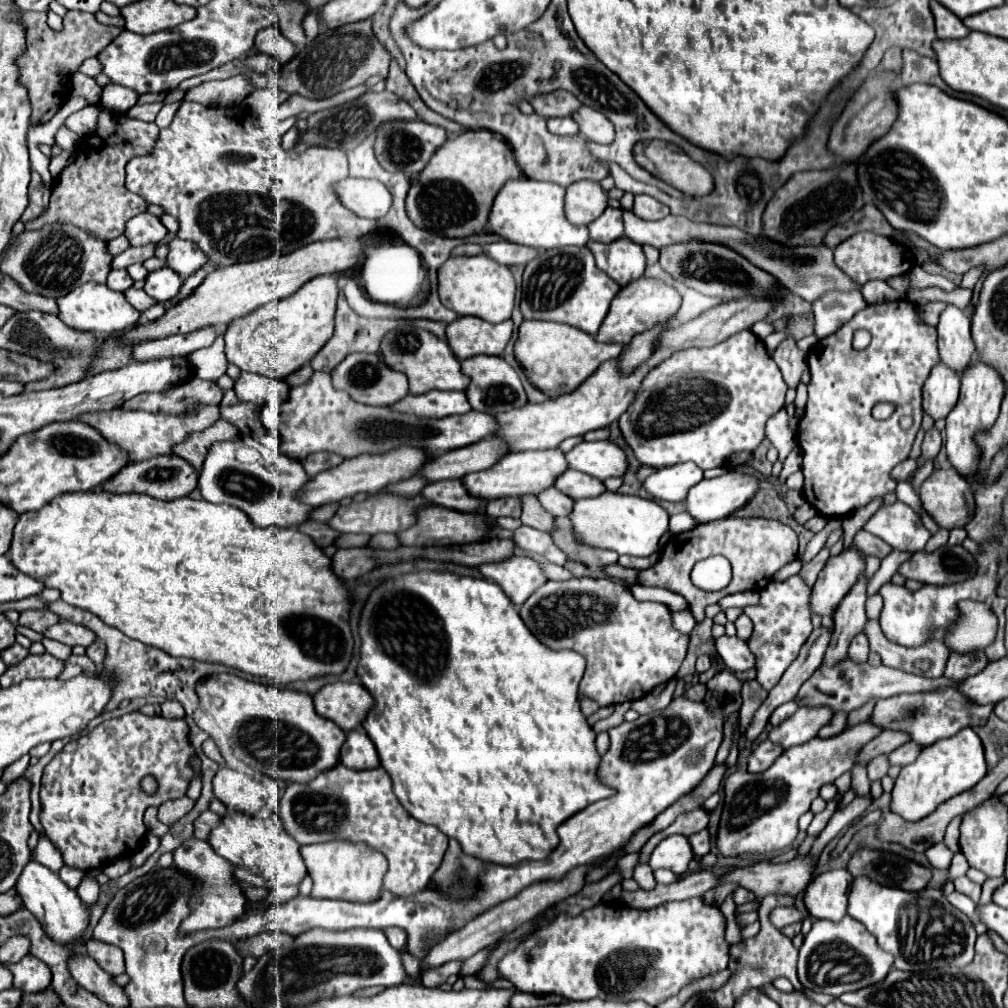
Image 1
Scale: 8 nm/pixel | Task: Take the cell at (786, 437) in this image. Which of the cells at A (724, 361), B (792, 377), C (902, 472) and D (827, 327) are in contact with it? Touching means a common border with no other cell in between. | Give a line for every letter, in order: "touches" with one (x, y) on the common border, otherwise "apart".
A: touches (769, 418)
B: apart
C: apart
D: apart

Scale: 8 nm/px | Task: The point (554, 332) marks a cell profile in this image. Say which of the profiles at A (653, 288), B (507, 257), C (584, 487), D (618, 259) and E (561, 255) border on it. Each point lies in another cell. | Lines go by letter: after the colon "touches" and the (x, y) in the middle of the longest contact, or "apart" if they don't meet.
A: touches (608, 342)
B: apart
C: apart
D: apart
E: touches (563, 323)

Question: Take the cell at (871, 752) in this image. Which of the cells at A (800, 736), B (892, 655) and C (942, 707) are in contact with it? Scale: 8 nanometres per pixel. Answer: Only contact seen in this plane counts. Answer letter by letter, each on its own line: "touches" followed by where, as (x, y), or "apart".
A: apart
B: apart
C: touches (897, 730)

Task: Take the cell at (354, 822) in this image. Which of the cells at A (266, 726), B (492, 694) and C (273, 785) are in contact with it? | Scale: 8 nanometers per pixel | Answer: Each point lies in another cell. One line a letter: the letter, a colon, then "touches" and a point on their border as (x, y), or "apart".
A: touches (332, 767)
B: touches (405, 807)
C: touches (280, 793)

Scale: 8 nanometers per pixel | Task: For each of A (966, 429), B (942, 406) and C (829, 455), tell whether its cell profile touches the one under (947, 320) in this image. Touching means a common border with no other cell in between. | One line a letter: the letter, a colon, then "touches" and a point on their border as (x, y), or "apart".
A: touches (968, 363)
B: touches (949, 366)
C: touches (936, 343)

